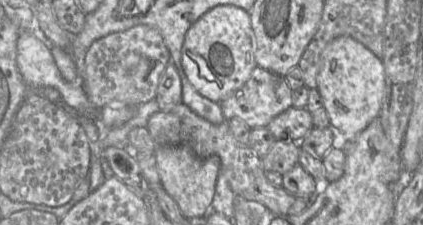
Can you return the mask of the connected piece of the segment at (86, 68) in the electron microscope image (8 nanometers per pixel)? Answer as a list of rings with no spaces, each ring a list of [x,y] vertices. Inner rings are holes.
[[[137,25],[94,41],[83,63],[82,87],[91,104],[102,108],[113,101],[140,105],[155,99],[159,78],[171,62],[170,52],[160,31],[149,25]]]

